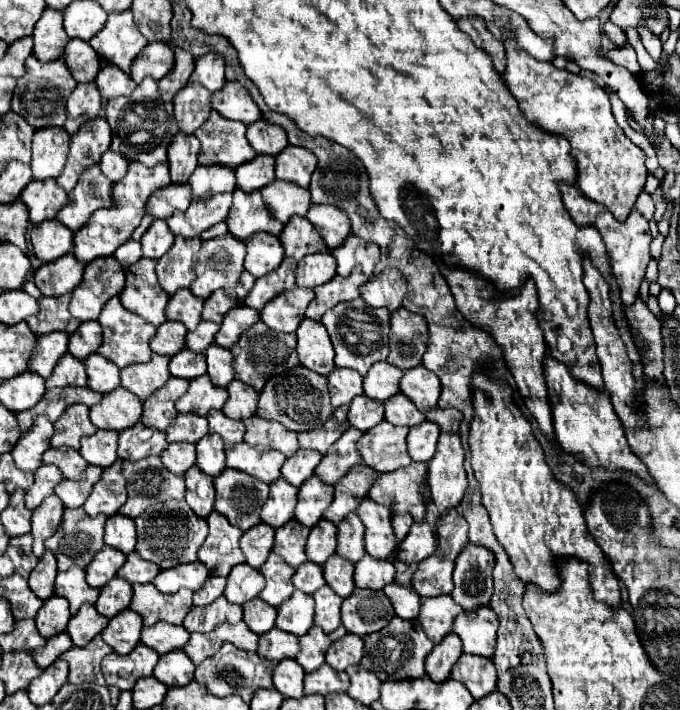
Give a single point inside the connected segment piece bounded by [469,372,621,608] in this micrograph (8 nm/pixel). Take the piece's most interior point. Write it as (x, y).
(537, 520)

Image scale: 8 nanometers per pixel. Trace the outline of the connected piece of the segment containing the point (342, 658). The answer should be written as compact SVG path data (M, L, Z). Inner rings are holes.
M345 634L341 640L333 642L327 652L327 664L335 670L345 670L351 664L359 664L363 658L363 638L355 634Z

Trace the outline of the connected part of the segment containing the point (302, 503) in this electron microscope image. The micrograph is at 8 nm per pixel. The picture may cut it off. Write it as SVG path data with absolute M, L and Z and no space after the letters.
M311 476L303 482L303 486L299 486L295 518L305 526L315 526L321 520L323 512L329 508L331 500L333 486L323 484L317 476Z

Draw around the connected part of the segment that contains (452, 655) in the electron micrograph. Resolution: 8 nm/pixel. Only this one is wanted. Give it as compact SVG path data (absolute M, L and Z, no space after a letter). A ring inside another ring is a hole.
M449 632L433 650L431 656L427 656L427 676L435 682L449 680L451 668L461 656L461 640L455 636L455 632Z

